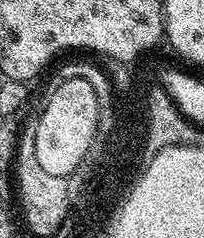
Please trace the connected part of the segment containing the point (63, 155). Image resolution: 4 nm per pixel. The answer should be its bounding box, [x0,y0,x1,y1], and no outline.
[34,80,99,174]

